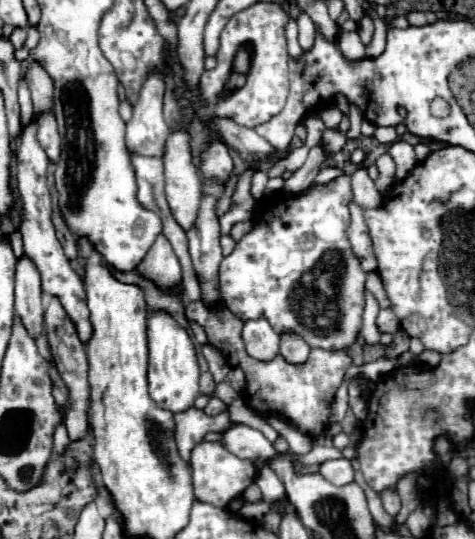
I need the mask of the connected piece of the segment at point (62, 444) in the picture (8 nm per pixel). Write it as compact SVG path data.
M60 424L60 426L56 428L56 434L54 434L54 452L56 452L58 456L64 454L66 448L68 448L68 444L70 444L70 440L68 440L68 436L66 436L66 428L64 428L64 424Z

